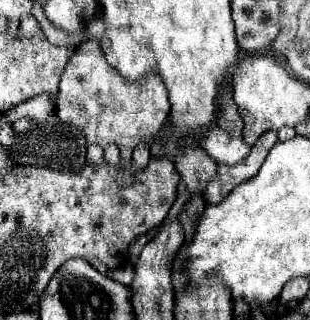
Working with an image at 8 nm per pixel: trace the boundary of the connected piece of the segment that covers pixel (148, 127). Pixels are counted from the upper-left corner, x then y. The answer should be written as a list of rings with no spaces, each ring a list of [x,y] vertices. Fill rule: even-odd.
[[[87,39],[75,49],[61,73],[55,113],[63,123],[79,127],[87,143],[99,143],[101,147],[113,143],[117,147],[135,149],[139,143],[149,143],[165,123],[169,97],[163,79],[155,77],[155,73],[139,83],[127,83],[107,63],[99,41]]]

